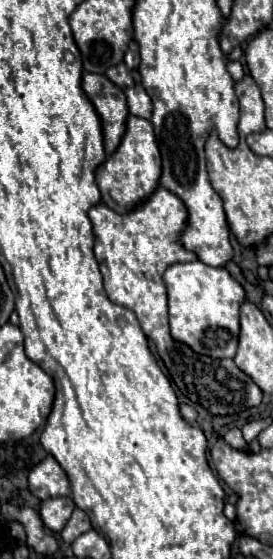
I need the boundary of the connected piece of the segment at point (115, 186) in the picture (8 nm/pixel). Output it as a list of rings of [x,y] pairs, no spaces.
[[[134,114],[126,118],[126,132],[118,144],[118,148],[96,168],[96,184],[100,188],[102,200],[112,206],[112,210],[128,210],[128,206],[136,206],[144,194],[152,194],[160,180],[160,152],[154,138],[152,122]]]

